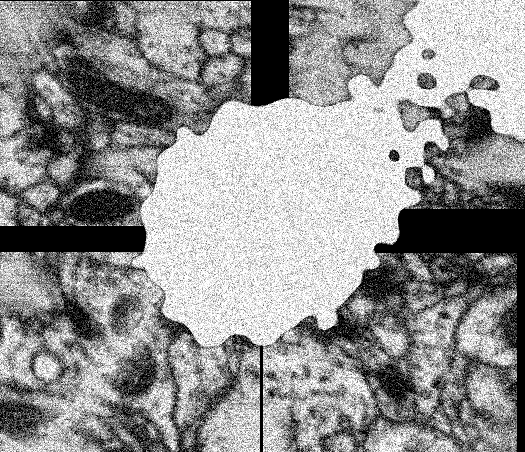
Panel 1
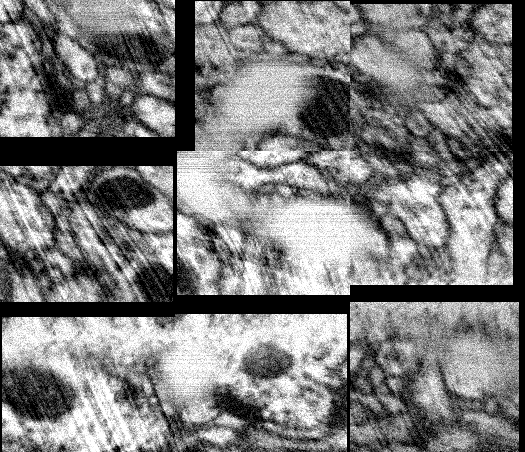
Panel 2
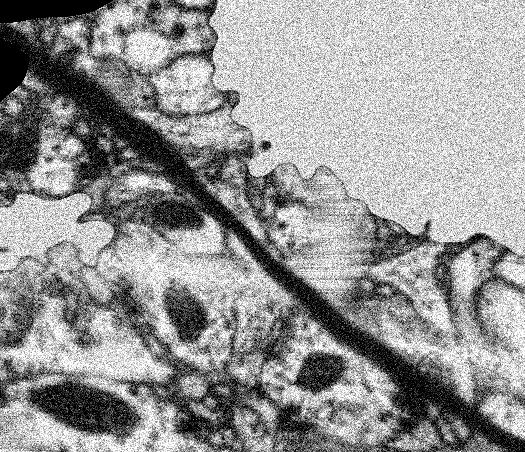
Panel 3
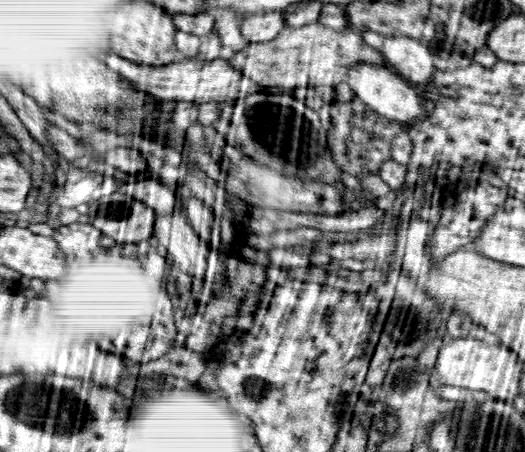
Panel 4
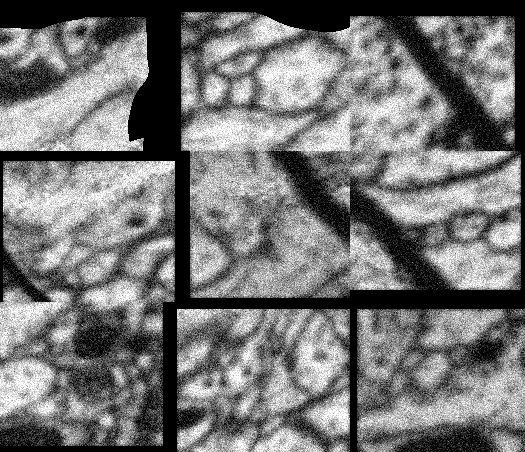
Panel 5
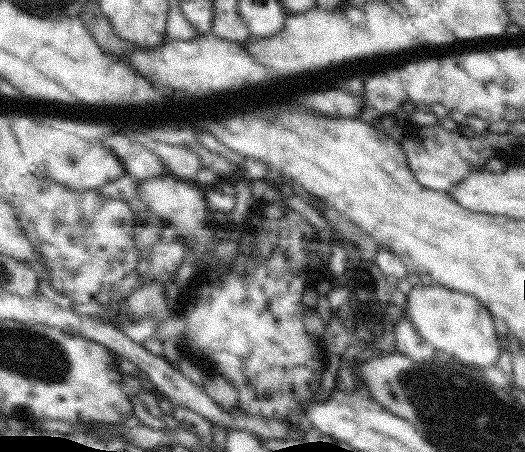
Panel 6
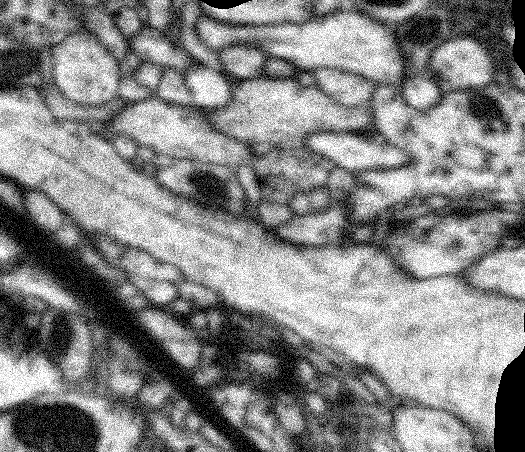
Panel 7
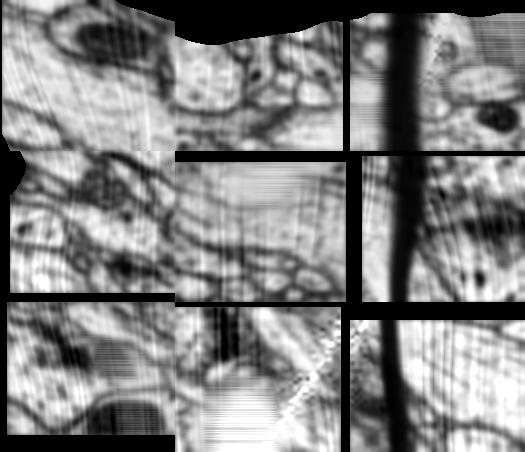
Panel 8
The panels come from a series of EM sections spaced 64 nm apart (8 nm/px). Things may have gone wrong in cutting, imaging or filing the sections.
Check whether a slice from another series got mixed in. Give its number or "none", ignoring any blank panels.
none

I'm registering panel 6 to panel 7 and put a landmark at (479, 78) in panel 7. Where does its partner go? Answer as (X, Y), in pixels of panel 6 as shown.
(500, 29)

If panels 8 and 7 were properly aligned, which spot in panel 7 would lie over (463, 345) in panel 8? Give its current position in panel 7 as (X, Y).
(434, 303)

